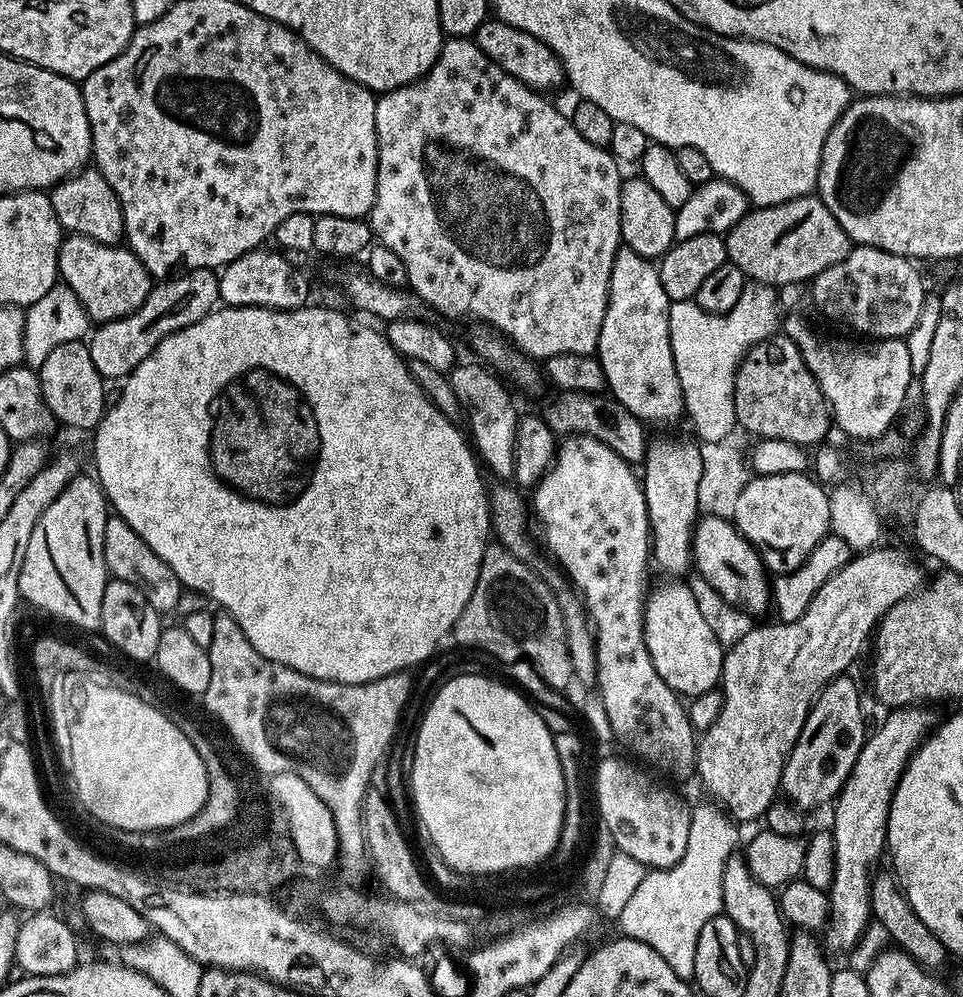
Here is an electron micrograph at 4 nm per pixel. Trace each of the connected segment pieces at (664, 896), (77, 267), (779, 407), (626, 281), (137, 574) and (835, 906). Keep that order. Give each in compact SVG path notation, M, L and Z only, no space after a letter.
M715 803L695 805L691 809L692 821L690 822L689 842L686 845L686 854L677 865L666 869L653 868L648 870L642 882L638 885L623 907L618 919L618 925L625 937L629 940L646 942L650 950L662 954L670 965L670 970L678 974L678 978L691 981L694 977L694 950L698 950L698 934L702 934L702 926L710 922L710 918L721 915L724 899L722 898L722 874L724 864L729 856L737 851L736 843L740 840L737 821L725 814Z
M69 235L61 239L56 263L58 276L78 294L78 302L86 310L89 321L97 325L126 318L146 302L154 287L154 277L127 246L99 244L85 236Z
M783 334L769 336L744 355L734 378L734 414L741 429L762 440L778 438L816 446L827 441L828 431L834 428L832 409L814 374L810 374L795 342Z
M620 247L610 270L606 318L602 318L602 334L598 334L595 355L604 371L604 382L611 399L622 402L622 406L626 406L630 414L634 414L648 426L676 424L686 416L682 386L678 382L678 370L674 366L674 354L670 350L669 303L666 290L662 290L659 267L653 261L645 260L642 254L634 254L634 250Z
M109 515L106 530L102 534L102 554L109 577L130 582L130 586L140 591L142 598L146 598L146 602L150 602L156 612L167 614L179 606L182 585L178 574L174 574L174 570L170 570L170 566L166 566L166 562L162 562L162 558L158 558L158 554L154 554L154 550L150 550L146 542L142 542L142 538L138 538L138 534L134 534L134 530L126 526L121 516Z
M924 706L891 709L888 717L877 726L876 733L865 739L854 762L854 770L850 770L846 782L840 787L840 795L834 801L836 809L832 812L830 825L834 838L834 882L827 889L828 922L822 932L822 944L829 953L851 953L869 929L872 877L877 867L876 859L886 852L892 795L908 759L934 728L934 719L926 709Z

